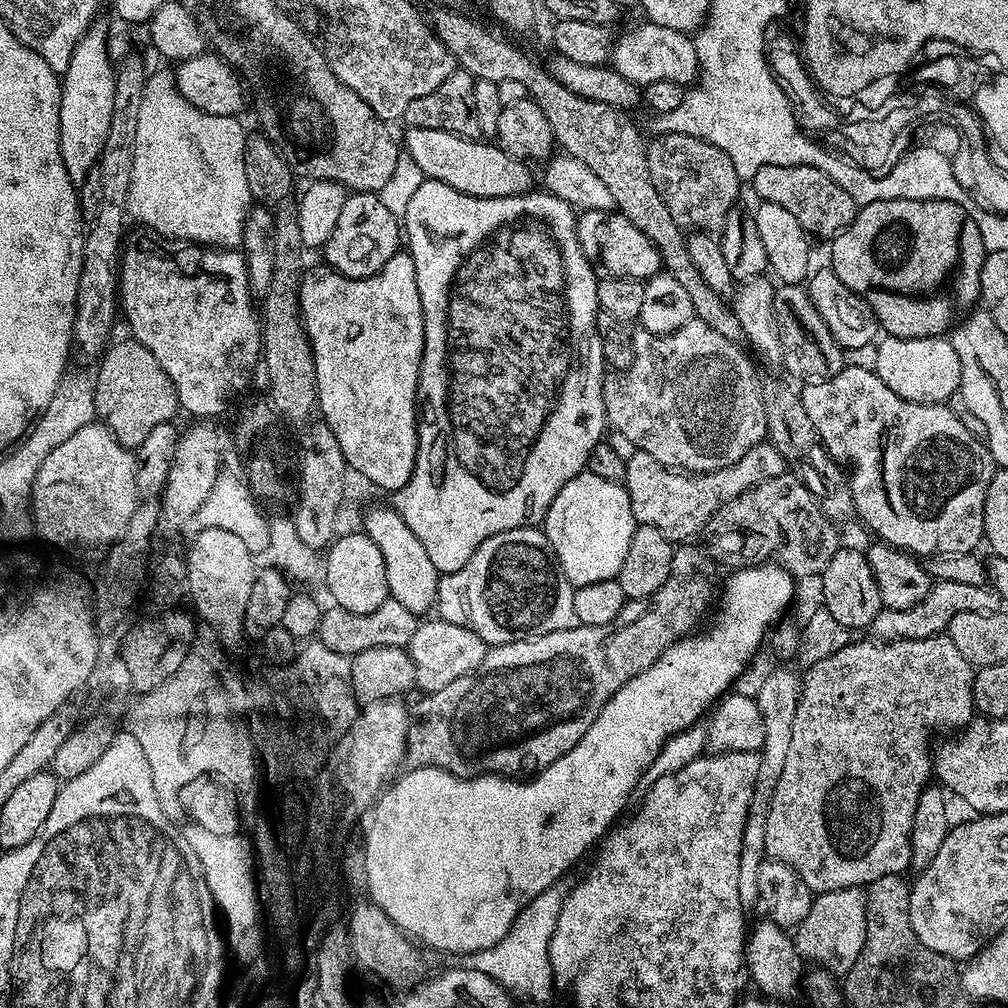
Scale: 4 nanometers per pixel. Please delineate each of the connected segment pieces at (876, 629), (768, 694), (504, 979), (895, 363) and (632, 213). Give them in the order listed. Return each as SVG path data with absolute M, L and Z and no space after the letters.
M941 579L939 582L933 583L926 598L922 598L922 602L918 602L906 610L881 607L880 613L872 619L870 632L875 639L881 642L930 638L937 634L947 633L950 618L954 618L954 614L962 614L963 612L994 614L1005 611L1005 608L1005 597L1001 596L995 587L988 584L970 586L967 582L950 582Z
M784 666L776 669L768 677L766 684L754 699L762 710L762 718L766 722L766 740L759 750L760 765L758 778L754 782L754 794L750 798L748 817L742 832L742 854L738 862L738 894L745 909L752 910L760 904L758 890L758 870L766 859L766 818L770 814L770 802L774 798L774 790L778 790L778 782L784 777L786 770L786 754L790 754L790 738L794 730L794 714L800 697L801 677L787 672Z
M551 891L538 894L529 904L516 916L516 920L510 926L508 933L492 948L487 948L484 952L473 952L467 957L467 967L478 970L490 978L494 978L505 988L520 992L525 992L532 1000L548 1000L552 996L554 989L554 977L550 966L550 940L554 938L554 928L558 926L558 914L564 905L563 899L552 897Z
M889 335L883 339L876 344L878 362L874 371L894 394L915 404L944 404L959 393L960 363L951 339L931 336L907 340Z
M527 56L524 64L520 64L520 72L516 72L517 81L525 84L528 96L546 114L555 143L559 147L561 144L564 147L561 149L567 155L586 162L586 166L590 166L590 170L594 170L594 174L602 178L602 182L610 189L610 194L614 194L615 211L634 222L634 226L638 226L638 230L642 230L642 234L650 238L652 245L660 252L660 260L667 275L678 278L678 282L682 282L686 289L686 294L690 294L695 319L706 322L727 340L743 341L744 330L735 311L729 305L728 308L724 305L725 297L706 286L706 278L698 274L698 266L694 266L694 261L690 258L685 229L674 222L674 214L666 210L662 194L654 190L646 144L645 141L640 141L640 132L636 129L635 122L628 117L631 115L623 108L615 108L606 102L594 102L566 90L566 86L558 83L550 72L535 64Z

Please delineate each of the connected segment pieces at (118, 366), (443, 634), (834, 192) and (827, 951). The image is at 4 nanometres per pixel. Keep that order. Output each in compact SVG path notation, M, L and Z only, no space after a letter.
M127 339L103 353L104 361L101 362L100 374L98 373L99 383L108 387L108 396L116 403L121 418L137 424L140 430L167 424L180 408L180 394L176 391L176 383L162 366L159 357L141 340Z
M432 619L417 623L414 638L410 638L407 646L410 658L414 662L416 688L424 691L424 694L442 690L442 686L450 686L450 682L470 675L482 662L486 651L483 638L473 632L471 627L463 623L451 624L448 620Z
M762 166L762 170L752 176L750 187L760 195L759 199L763 203L790 210L790 214L798 218L798 222L812 238L836 237L849 228L858 211L856 200L850 198L850 194L846 194L846 190L838 186L838 182L834 182L814 166Z
M843 888L833 892L819 893L810 906L810 914L794 929L794 950L800 959L811 962L832 973L833 977L843 978L858 962L858 954L862 954L862 942L866 942L866 910L864 909L865 893L860 888Z

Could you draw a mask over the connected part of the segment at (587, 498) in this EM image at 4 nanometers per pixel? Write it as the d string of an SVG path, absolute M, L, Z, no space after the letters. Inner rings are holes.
M587 470L570 478L558 490L542 521L542 531L548 535L560 569L576 588L590 586L590 582L617 579L637 527L630 494L623 483L598 478L598 474Z

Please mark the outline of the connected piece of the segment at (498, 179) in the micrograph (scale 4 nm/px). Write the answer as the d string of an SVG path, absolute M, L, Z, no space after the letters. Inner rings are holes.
M408 128L405 133L407 155L417 163L427 179L446 182L467 196L523 196L533 191L532 172L528 169L531 167L495 143L450 134L446 130Z

